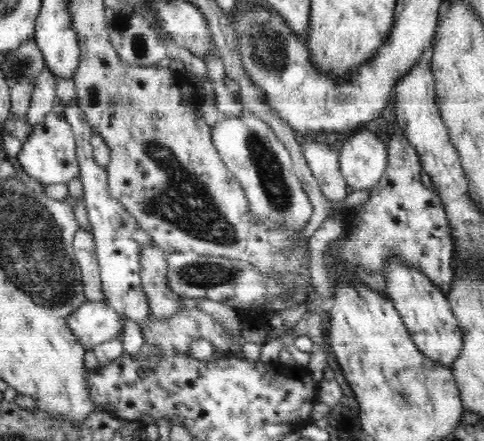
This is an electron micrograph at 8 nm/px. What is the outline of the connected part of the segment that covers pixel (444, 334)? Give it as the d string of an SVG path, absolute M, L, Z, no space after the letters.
M393 256L382 267L387 286L387 294L400 313L405 328L415 341L415 345L428 358L450 367L460 354L462 329L457 326L457 320L452 312L447 296L434 285L427 274L419 267L408 264L406 260Z

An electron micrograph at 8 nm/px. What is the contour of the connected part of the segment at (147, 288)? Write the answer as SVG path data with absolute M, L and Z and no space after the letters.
M143 245L140 249L141 285L150 305L150 314L156 319L167 319L184 309L178 296L166 284L168 274L166 252L158 245Z

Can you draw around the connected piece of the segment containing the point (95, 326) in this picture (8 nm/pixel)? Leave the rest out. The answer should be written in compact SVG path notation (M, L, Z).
M84 301L68 318L70 333L86 350L121 336L124 319L109 302Z

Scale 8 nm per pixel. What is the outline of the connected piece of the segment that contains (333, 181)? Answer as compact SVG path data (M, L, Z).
M316 141L303 143L301 146L324 197L332 202L342 202L349 194L339 167L340 148Z

